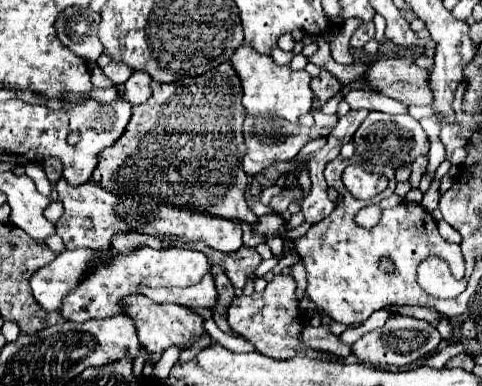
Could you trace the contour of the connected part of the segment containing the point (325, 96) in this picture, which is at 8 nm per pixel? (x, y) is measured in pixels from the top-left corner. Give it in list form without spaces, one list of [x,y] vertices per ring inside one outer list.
[[[322,67],[320,75],[318,77],[312,77],[310,81],[310,87],[314,91],[314,95],[320,99],[320,101],[328,101],[332,95],[336,95],[338,91],[342,91],[342,83]]]

